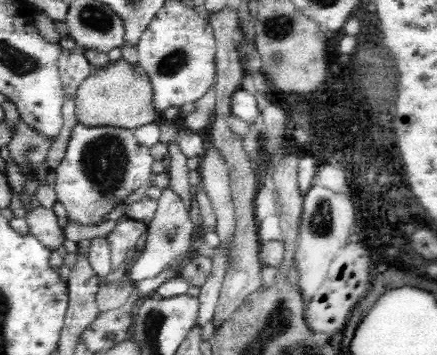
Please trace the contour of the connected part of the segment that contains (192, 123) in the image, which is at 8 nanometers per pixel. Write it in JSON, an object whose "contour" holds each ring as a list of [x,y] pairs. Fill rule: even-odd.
{"contour":[[[215,71],[209,89],[199,97],[198,101],[193,102],[193,111],[189,111],[186,116],[182,117],[184,119],[182,125],[187,131],[206,134],[216,108],[216,83],[217,76]]]}

